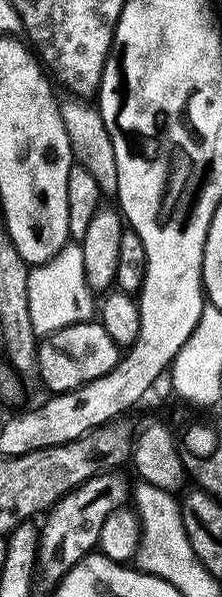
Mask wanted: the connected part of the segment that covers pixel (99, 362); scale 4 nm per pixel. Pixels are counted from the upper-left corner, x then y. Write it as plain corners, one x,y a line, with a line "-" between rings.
85,320
43,337
38,344
38,378
51,395
71,394
112,372
122,361
123,351
108,336
101,321

